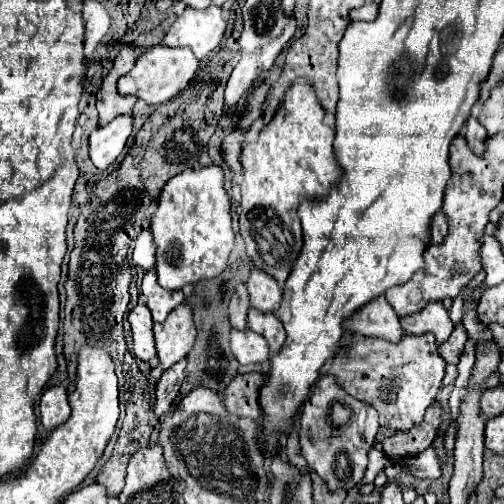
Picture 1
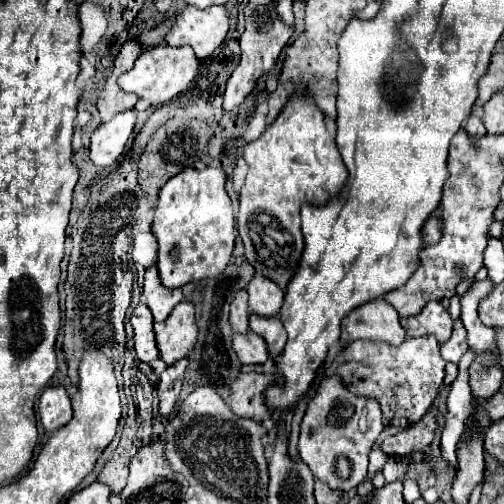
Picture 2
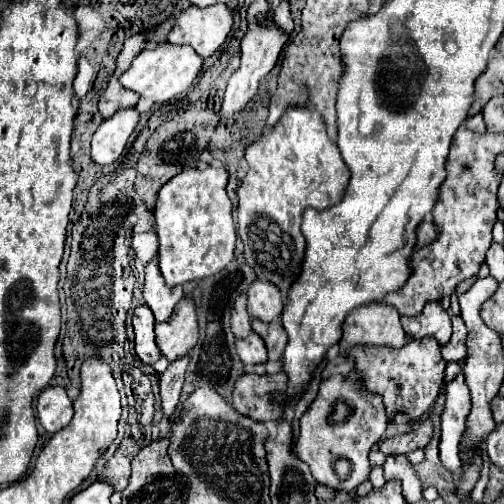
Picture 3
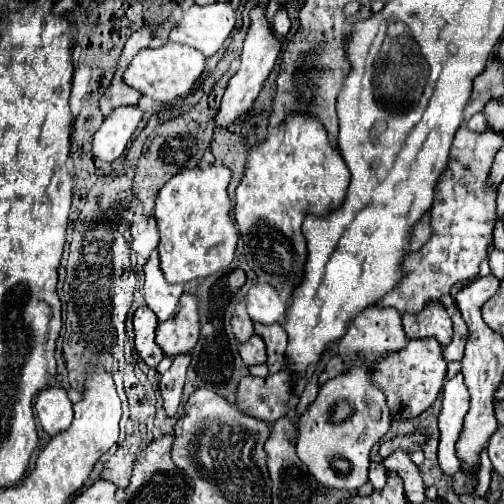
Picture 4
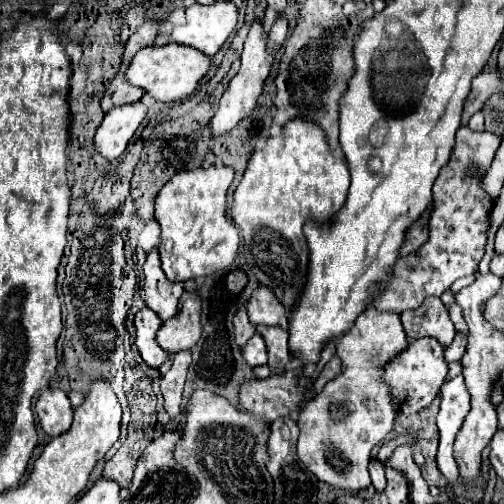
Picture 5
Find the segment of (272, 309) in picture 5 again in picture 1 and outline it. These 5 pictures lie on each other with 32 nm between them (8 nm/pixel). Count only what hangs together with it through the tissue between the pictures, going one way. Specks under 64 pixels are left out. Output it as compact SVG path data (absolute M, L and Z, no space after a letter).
M252 268L252 276L246 282L250 294L250 306L260 312L272 312L282 302L282 288L272 280L272 276L264 276L258 268Z

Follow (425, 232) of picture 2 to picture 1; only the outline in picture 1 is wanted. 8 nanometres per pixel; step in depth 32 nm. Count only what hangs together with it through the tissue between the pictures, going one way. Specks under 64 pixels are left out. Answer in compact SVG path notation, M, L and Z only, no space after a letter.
M436 212L434 218L432 218L432 224L430 224L430 242L432 244L440 244L442 238L448 234L448 226L446 226L446 218L442 212Z

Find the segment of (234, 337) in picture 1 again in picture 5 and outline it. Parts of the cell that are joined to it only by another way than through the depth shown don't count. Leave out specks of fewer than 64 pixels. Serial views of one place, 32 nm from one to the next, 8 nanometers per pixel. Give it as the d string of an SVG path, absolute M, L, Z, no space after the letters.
M256 332L248 344L244 346L242 350L244 354L244 360L254 368L254 366L264 366L268 362L268 352L266 352L266 344L264 344L264 338Z

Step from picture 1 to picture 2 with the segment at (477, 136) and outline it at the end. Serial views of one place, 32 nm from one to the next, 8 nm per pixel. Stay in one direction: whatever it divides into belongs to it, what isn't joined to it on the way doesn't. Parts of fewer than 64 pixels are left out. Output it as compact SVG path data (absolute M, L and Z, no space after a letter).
M472 114L470 118L468 118L468 122L466 122L466 132L470 132L472 136L482 136L482 134L486 134L486 128L484 128L484 124L482 124L482 120L476 116L476 114Z

